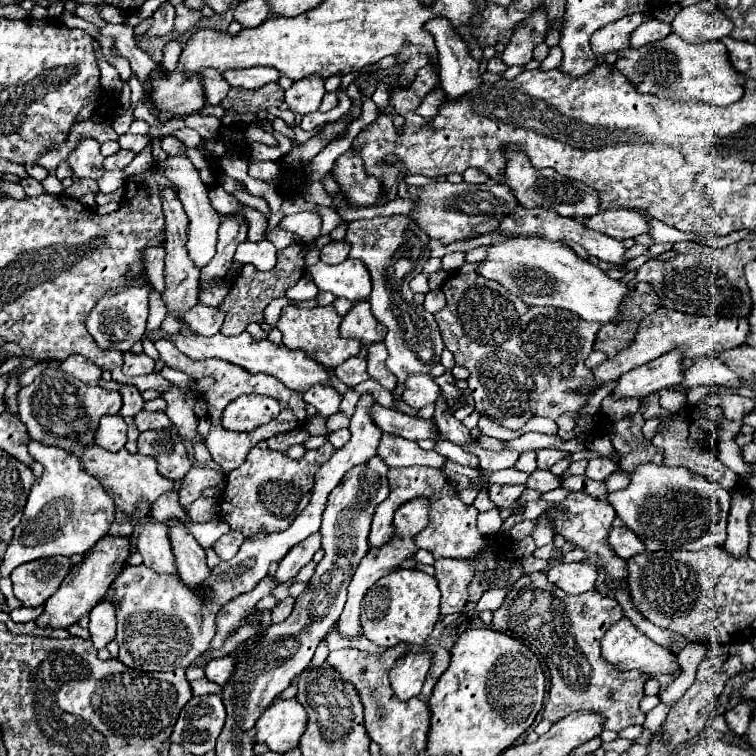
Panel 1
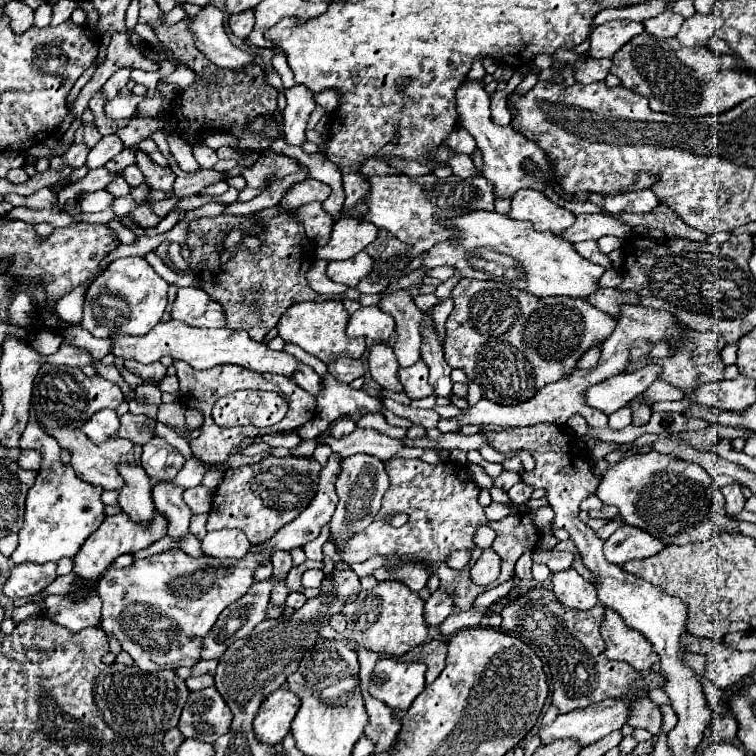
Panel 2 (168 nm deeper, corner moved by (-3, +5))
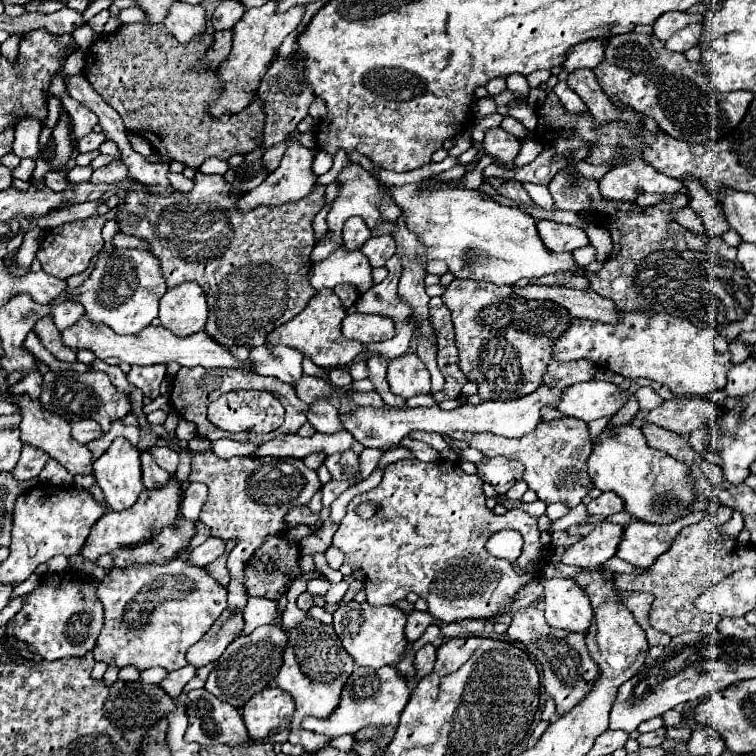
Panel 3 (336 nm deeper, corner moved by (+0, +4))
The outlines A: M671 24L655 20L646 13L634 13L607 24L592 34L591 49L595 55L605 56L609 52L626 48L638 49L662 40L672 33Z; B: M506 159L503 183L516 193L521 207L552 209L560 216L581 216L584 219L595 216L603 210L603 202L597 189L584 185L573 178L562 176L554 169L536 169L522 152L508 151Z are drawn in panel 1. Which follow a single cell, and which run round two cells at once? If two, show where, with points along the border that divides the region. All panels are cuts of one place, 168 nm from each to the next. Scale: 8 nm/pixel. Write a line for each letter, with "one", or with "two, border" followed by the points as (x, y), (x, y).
A: two, border (651, 18), (642, 22), (629, 35), (629, 47)
B: one

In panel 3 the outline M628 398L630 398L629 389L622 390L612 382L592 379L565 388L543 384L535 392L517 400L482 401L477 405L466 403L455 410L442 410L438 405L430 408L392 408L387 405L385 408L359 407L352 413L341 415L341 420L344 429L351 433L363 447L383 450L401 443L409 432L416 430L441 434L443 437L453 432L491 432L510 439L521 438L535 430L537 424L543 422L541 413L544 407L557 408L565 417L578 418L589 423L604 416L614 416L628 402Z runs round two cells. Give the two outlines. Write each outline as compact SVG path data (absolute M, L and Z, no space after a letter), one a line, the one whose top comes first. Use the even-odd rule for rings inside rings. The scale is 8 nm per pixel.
M592 379L567 387L561 394L557 410L565 417L592 422L604 416L612 417L630 398L630 391L612 382Z
M543 384L535 392L517 400L482 401L477 405L466 403L460 408L455 408L455 410L442 410L438 405L430 408L392 408L387 405L385 408L371 408L366 406L359 407L352 413L341 415L341 420L344 429L351 433L356 441L360 442L365 448L374 448L375 450L388 449L399 444L402 439L407 437L409 432L416 430L441 434L443 437L451 435L453 432L491 432L491 434L497 436L516 439L535 430L537 424L543 422L542 409L544 407L557 408L564 391L567 391L567 387L556 388Z

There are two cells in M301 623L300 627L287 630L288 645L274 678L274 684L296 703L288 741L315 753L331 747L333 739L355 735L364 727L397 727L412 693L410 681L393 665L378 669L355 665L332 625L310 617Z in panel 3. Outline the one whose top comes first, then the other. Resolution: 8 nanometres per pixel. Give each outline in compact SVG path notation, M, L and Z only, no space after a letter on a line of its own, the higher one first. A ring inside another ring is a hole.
M310 617L301 623L300 627L287 630L289 641L285 648L283 663L274 678L274 684L291 695L293 703L296 703L288 741L304 747L304 751L308 753L315 753L331 747L333 738L303 729L301 724L305 717L324 720L332 716L339 705L342 690L352 675L355 663L352 656L345 652L332 625L322 624Z
M355 665L332 716L324 720L305 717L301 728L335 739L342 735L355 735L364 727L397 727L402 711L410 700L412 687L393 665L378 669Z

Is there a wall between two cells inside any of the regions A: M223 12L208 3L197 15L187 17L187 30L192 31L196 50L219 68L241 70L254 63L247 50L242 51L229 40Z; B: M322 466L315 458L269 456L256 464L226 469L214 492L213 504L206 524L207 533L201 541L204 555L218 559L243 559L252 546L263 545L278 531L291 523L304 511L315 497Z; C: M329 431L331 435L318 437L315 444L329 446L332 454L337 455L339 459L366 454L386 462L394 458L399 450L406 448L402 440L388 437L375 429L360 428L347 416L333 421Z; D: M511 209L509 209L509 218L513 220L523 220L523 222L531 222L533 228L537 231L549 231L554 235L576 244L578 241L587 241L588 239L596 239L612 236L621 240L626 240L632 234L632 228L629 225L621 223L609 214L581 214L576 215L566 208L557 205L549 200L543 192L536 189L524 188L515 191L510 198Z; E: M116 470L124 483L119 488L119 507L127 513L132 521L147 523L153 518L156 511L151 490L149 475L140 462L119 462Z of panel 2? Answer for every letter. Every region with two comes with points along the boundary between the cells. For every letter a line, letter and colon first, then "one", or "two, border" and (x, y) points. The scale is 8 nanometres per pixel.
A: one
B: two, border (208, 532), (220, 528), (239, 529), (252, 545)
C: two, border (358, 426), (338, 438), (330, 435)
D: two, border (576, 215), (575, 220), (560, 235)
E: one

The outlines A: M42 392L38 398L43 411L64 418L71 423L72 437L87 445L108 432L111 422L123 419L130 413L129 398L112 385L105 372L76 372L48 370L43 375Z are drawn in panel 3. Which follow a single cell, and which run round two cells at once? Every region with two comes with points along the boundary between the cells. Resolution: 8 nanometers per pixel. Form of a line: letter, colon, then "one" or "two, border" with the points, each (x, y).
A: two, border (71, 423), (80, 419), (91, 418), (99, 425), (103, 432)

